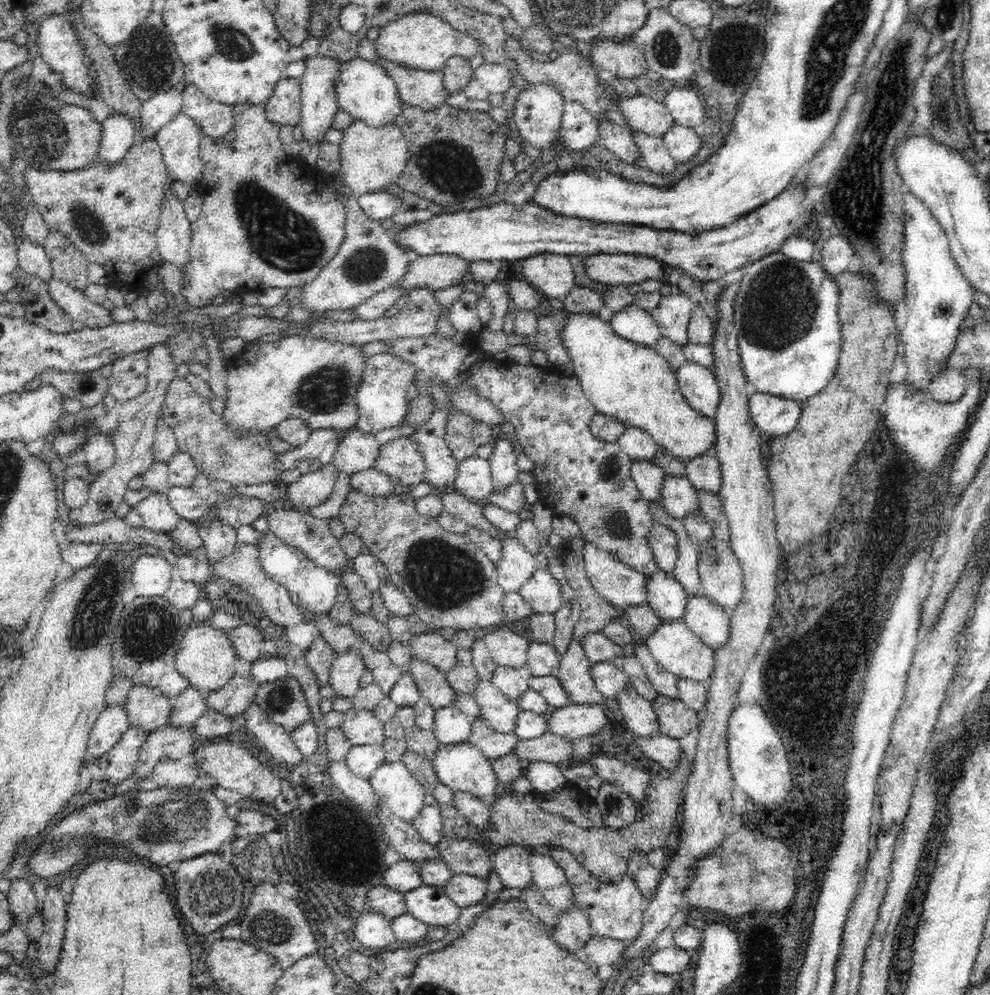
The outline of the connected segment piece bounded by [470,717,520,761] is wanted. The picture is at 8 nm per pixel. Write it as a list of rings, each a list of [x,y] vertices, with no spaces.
[[[482,717],[472,720],[471,744],[490,761],[512,753],[520,740],[514,734],[500,734]]]

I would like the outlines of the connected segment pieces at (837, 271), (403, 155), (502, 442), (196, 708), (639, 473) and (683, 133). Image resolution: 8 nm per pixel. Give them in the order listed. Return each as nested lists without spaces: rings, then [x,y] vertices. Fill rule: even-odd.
[[[832,234],[830,240],[826,240],[822,252],[818,252],[813,261],[834,278],[844,272],[852,273],[860,266],[860,256],[850,250],[850,244],[840,234]]]
[[[355,119],[343,130],[343,138],[339,143],[341,167],[338,173],[355,196],[366,193],[384,191],[404,172],[409,157],[407,140],[404,131],[395,122],[372,127],[360,119]]]
[[[500,429],[495,432],[493,453],[489,458],[494,491],[503,491],[509,484],[518,481],[520,472],[516,464],[518,455],[514,451],[514,445],[502,436]]]
[[[189,686],[178,696],[171,697],[172,714],[170,714],[168,725],[193,727],[196,720],[208,710],[205,701],[205,696],[208,693],[209,691],[197,690],[197,688]]]
[[[634,459],[631,462],[631,479],[646,500],[659,503],[665,479],[664,470],[660,466],[653,461]]]
[[[676,122],[661,136],[664,146],[677,163],[685,163],[701,148],[699,131]]]

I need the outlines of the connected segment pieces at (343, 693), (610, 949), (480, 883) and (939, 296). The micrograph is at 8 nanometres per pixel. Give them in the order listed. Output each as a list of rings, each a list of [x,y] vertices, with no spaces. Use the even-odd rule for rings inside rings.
[[[355,650],[337,653],[329,668],[328,684],[340,698],[352,698],[359,689],[364,669],[364,659]]]
[[[592,935],[580,950],[580,955],[595,968],[613,966],[625,948],[621,940]]]
[[[455,874],[443,886],[444,892],[461,909],[478,904],[487,893],[486,881],[468,874]]]
[[[905,189],[903,262],[906,270],[906,324],[901,331],[903,360],[908,367],[904,382],[915,391],[930,391],[930,382],[944,372],[955,336],[972,305],[974,289],[964,277],[949,248],[949,239],[932,211]]]

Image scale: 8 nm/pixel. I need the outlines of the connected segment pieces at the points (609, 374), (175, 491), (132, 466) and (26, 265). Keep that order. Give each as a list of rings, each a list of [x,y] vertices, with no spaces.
[[[572,314],[568,315],[568,320],[564,323],[564,326],[561,327],[561,339],[563,340],[563,345],[568,351],[568,356],[570,357],[569,368],[572,374],[576,375],[580,380],[580,385],[582,386],[582,391],[586,398],[592,403],[592,406],[597,410],[598,413],[604,413],[608,416],[613,416],[618,419],[624,425],[630,425],[638,427],[650,434],[654,441],[658,443],[658,446],[662,446],[665,450],[670,452],[672,455],[679,458],[681,462],[685,464],[690,459],[700,456],[702,453],[705,453],[705,450],[714,451],[715,446],[715,421],[714,419],[706,418],[701,414],[698,414],[687,402],[680,387],[678,387],[678,380],[675,374],[675,370],[670,366],[670,363],[658,352],[655,351],[653,347],[647,347],[646,345],[638,344],[630,340],[626,340],[614,333],[614,329],[609,322],[608,314],[604,316],[595,316],[594,314]]]
[[[169,487],[166,493],[170,506],[180,519],[195,522],[205,515],[210,506],[211,499],[202,498],[193,488]]]
[[[156,343],[148,351],[148,386],[146,392],[142,392],[140,396],[136,396],[128,402],[116,400],[114,407],[107,412],[107,415],[96,422],[101,429],[114,428],[112,439],[115,446],[115,461],[110,468],[102,471],[101,475],[98,475],[89,484],[88,500],[80,508],[68,510],[72,527],[99,524],[114,516],[118,505],[124,500],[124,494],[129,490],[130,480],[142,476],[155,461],[152,451],[155,440],[155,424],[161,416],[161,406],[166,392],[168,392],[168,384],[176,376],[177,368],[170,357],[170,347],[166,347],[166,343]]]
[[[23,238],[19,242],[17,258],[19,261],[18,270],[23,272],[25,276],[34,275],[46,282],[54,277],[52,266],[44,247]]]

